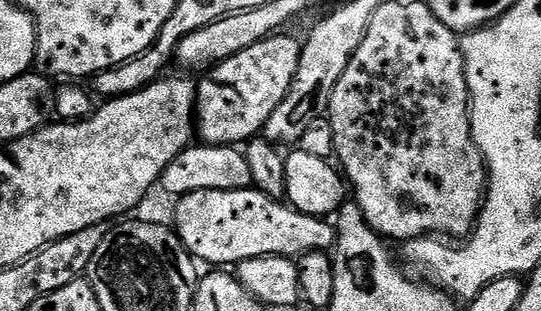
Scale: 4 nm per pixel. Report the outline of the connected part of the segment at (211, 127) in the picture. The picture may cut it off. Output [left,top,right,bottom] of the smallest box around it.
[195,34,302,146]

